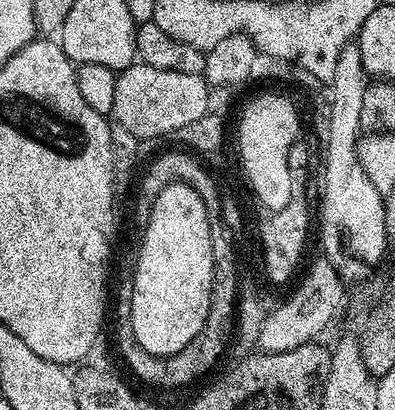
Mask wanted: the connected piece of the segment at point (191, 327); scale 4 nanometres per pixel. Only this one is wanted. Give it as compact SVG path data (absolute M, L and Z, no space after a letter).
M172 182L163 187L154 199L150 217L144 224L141 248L137 251L137 268L131 280L133 327L135 341L147 352L157 356L175 355L201 332L208 319L212 302L213 269L211 229L203 198L190 184Z

